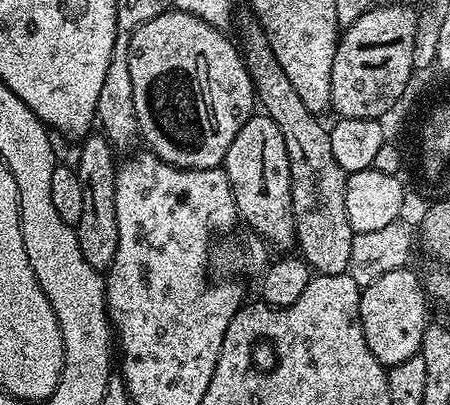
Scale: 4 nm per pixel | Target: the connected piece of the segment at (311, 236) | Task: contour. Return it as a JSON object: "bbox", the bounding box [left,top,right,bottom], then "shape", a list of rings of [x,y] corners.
{"bbox":[243,16,354,274],"shape":[[[250,16],[243,24],[246,33],[244,57],[246,70],[254,85],[254,96],[265,117],[270,118],[280,128],[284,136],[284,148],[288,152],[290,169],[290,210],[294,213],[294,237],[301,257],[306,259],[311,271],[319,274],[345,274],[352,256],[354,229],[348,224],[348,208],[344,204],[348,173],[340,166],[332,152],[330,131],[322,127],[317,117],[304,108],[292,80],[284,76],[276,52],[268,44],[268,36],[258,19]]]}

